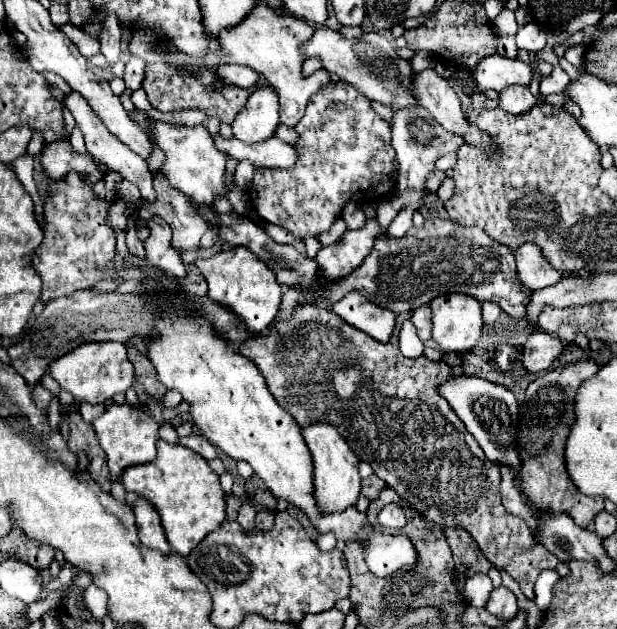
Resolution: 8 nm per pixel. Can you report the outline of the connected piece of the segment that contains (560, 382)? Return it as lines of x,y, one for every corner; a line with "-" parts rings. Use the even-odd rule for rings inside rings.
591,356
559,366
541,374
525,390
525,400
519,406
519,432
517,452
521,456
521,484
523,498
537,508
551,508
553,512
567,512
579,526
587,526
601,510
601,496
585,496
573,486
573,480
565,468
565,442
575,422
575,394
583,380
591,378
599,370
599,362

